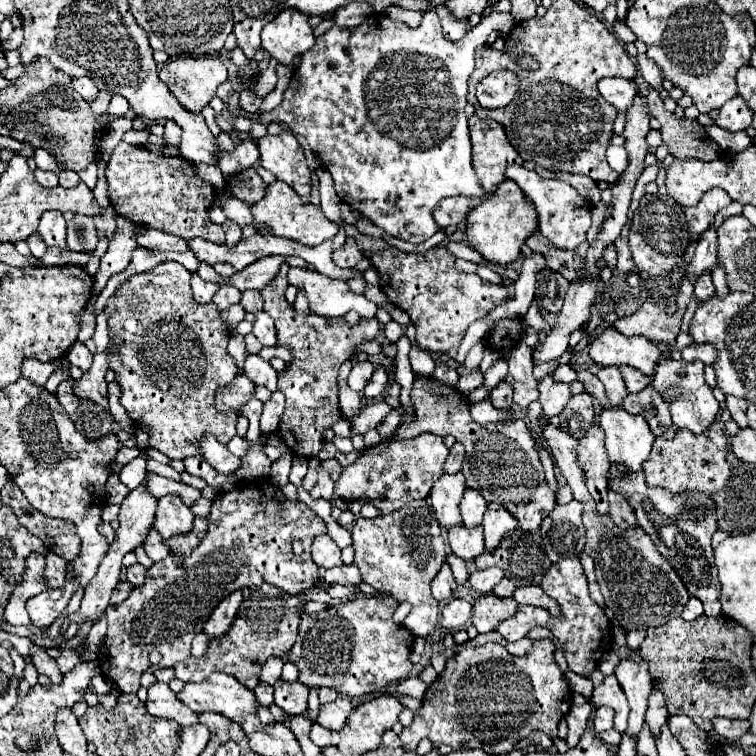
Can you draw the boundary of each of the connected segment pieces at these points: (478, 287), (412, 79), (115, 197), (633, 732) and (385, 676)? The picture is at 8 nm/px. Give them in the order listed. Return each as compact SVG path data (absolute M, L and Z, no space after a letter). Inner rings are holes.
M447 240L425 254L407 254L397 248L387 248L385 252L373 254L371 262L381 276L379 288L415 322L419 348L455 358L467 328L487 318L495 306L505 304L509 300L509 290L503 284L481 280L477 274L457 272L453 266L455 258L445 250L445 244Z
M427 12L421 20L421 24L417 28L409 28L407 24L399 22L399 20L391 20L389 16L385 14L373 14L367 18L367 22L355 26L355 28L339 28L339 26L333 26L331 30L327 30L323 36L317 38L315 46L311 50L307 50L301 58L301 64L299 68L295 70L293 78L291 78L291 84L289 88L285 90L283 94L283 102L269 114L263 114L261 116L261 122L267 126L269 122L275 122L275 120L281 120L285 122L295 134L301 134L311 150L315 152L315 156L319 158L321 166L333 176L333 182L335 182L335 192L337 196L349 204L355 212L363 214L367 220L371 220L375 226L379 226L381 230L385 230L389 236L393 238L401 238L401 240L407 240L407 242L413 242L413 244L419 244L419 242L425 242L429 240L435 232L439 232L439 226L435 224L433 220L433 208L435 204L441 200L441 198L447 198L447 196L457 196L457 194L463 194L463 196L479 196L479 182L477 182L477 176L473 172L473 166L471 166L471 140L469 140L469 126L467 126L467 116L463 112L465 104L467 104L467 80L469 80L469 74L473 72L475 68L475 48L477 46L483 46L489 38L489 34L493 30L499 30L501 36L507 36L507 32L513 28L515 20L511 14L491 14L487 20L479 22L475 28L469 30L467 36L463 36L461 40L457 42L451 42L443 36L443 28L441 28L441 22L437 18L435 12Z
M119 142L111 152L105 166L109 200L115 212L135 224L157 228L181 238L205 238L215 244L225 242L223 228L209 220L209 206L215 200L215 190L205 182L193 168L191 162L175 156L167 158L155 154L143 146L131 146ZM153 176L161 176L157 186L153 186Z
M635 652L633 658L621 660L615 668L615 676L629 700L631 714L629 714L629 726L625 734L631 738L637 738L641 728L643 728L643 716L647 710L647 696L653 688L653 680L647 672L647 662Z
M379 594L369 598L345 600L345 602L339 602L337 606L331 606L315 614L303 614L297 642L289 650L289 662L293 662L299 668L299 682L309 688L311 686L335 688L339 694L345 694L345 696L365 696L365 694L381 690L393 680L403 680L413 668L409 660L413 634L391 620L397 606L399 602L391 594Z

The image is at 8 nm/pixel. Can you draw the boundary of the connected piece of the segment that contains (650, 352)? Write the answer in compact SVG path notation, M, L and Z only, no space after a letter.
M605 328L605 332L593 340L589 356L599 366L627 364L641 370L645 376L653 376L661 352L645 336L625 336L613 328Z

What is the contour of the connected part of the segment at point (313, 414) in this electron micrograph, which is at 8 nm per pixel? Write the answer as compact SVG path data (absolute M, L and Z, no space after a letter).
M283 264L279 276L261 288L265 302L263 310L275 320L277 346L287 346L293 352L293 362L287 362L285 370L279 372L279 390L285 396L285 412L281 416L277 434L295 456L315 458L325 442L323 432L331 428L333 422L343 418L339 408L339 368L353 354L357 344L375 340L381 334L381 324L377 318L371 318L359 320L355 328L349 328L343 318L329 320L313 313L297 316L293 306L285 300L285 288L289 286L287 270L289 266Z

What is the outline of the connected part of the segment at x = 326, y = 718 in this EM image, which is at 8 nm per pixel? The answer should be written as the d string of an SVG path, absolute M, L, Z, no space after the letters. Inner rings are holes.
M337 698L335 702L321 706L319 718L315 722L319 722L321 726L325 726L329 730L343 730L347 726L351 712L353 712L351 700L349 698Z

